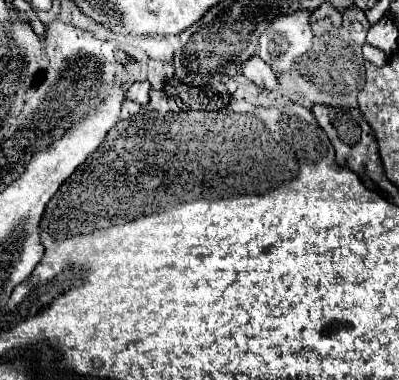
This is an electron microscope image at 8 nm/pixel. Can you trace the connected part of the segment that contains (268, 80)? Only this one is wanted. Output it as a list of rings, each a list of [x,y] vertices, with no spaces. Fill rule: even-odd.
[[[251,55],[243,65],[241,65],[241,69],[243,69],[243,75],[247,77],[247,79],[253,79],[257,85],[261,85],[261,87],[265,87],[265,89],[275,89],[277,87],[277,77],[275,77],[275,73],[271,71],[271,67],[265,63],[265,61],[261,61],[261,57],[259,55]]]

